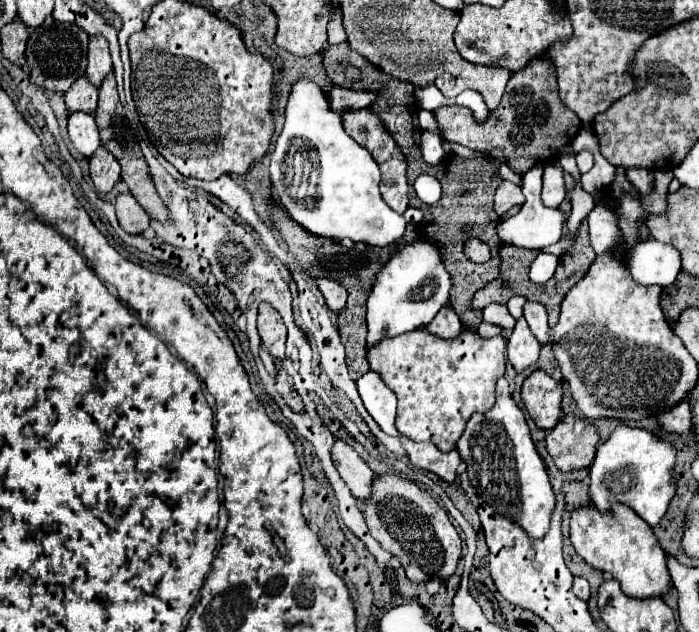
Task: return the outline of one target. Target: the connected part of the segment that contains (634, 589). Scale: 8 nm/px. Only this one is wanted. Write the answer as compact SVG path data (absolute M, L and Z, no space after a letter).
M592 503L572 509L570 541L576 553L594 569L612 573L622 591L636 599L662 597L670 587L670 573L666 569L666 555L646 521L640 521L628 505L612 505L608 511L596 509Z

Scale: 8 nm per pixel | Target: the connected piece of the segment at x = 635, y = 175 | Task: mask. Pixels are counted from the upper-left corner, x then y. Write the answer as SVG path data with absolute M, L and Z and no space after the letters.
M626 169L626 177L640 193L650 193L654 187L654 171L650 169Z

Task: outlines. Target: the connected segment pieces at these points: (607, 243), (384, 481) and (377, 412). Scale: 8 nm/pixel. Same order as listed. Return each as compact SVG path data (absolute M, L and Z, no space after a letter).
M596 205L590 215L588 215L588 225L590 225L590 245L594 247L596 253L602 253L602 251L608 251L610 247L616 247L616 243L624 243L620 237L618 237L618 227L612 219L614 215Z
M384 473L374 477L372 493L364 501L364 519L372 537L394 557L400 559L406 575L414 583L428 581L432 577L448 579L460 559L460 535L450 523L446 511L420 487L398 473Z
M366 373L358 379L358 393L364 401L366 411L388 435L398 435L394 417L396 417L396 395L386 387L378 373Z

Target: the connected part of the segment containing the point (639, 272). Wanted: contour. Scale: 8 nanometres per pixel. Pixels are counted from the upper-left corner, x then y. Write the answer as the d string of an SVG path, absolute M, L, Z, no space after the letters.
M652 237L632 249L628 247L624 257L634 281L640 285L672 285L682 269L680 251L674 245L660 243Z

